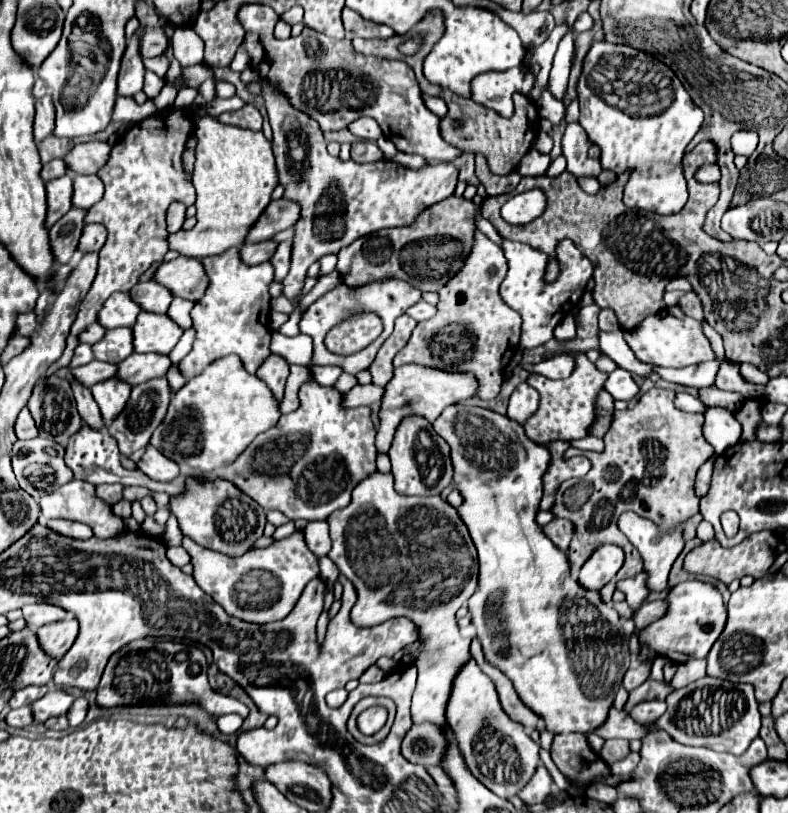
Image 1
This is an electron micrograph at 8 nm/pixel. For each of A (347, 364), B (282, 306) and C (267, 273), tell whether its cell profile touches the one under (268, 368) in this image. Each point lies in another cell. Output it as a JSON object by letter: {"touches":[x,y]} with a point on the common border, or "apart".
{"A":"apart","B":"apart","C":{"touches":[262,362]}}

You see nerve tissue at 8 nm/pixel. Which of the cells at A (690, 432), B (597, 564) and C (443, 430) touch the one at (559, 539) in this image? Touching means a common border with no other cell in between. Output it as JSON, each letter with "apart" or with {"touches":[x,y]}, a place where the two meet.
{"A":{"touches":[574,528]},"B":"apart","C":{"touches":[552,540]}}

